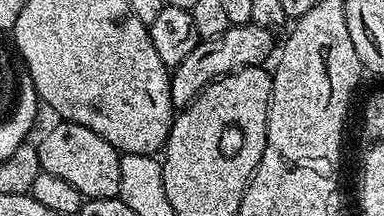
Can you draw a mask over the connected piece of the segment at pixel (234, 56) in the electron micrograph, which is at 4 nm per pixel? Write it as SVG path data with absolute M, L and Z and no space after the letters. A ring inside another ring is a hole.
M253 22L249 24L232 24L228 30L224 30L224 34L220 34L220 38L215 40L203 40L196 46L196 50L192 50L192 54L188 54L188 58L184 58L184 62L180 62L170 73L170 97L176 106L185 106L202 91L206 85L218 79L220 76L227 76L230 72L237 72L240 68L252 68L255 66L265 65L266 59L271 56L276 48L276 40L274 44L275 33L271 29L260 26Z

